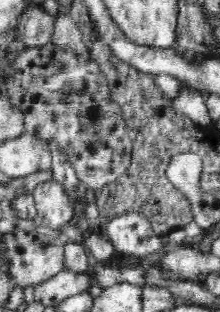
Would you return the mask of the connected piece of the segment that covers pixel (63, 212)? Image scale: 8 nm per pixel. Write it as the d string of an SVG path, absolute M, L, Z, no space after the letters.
M55 180L38 184L32 196L42 224L61 229L72 220L74 205L70 204L64 188Z

